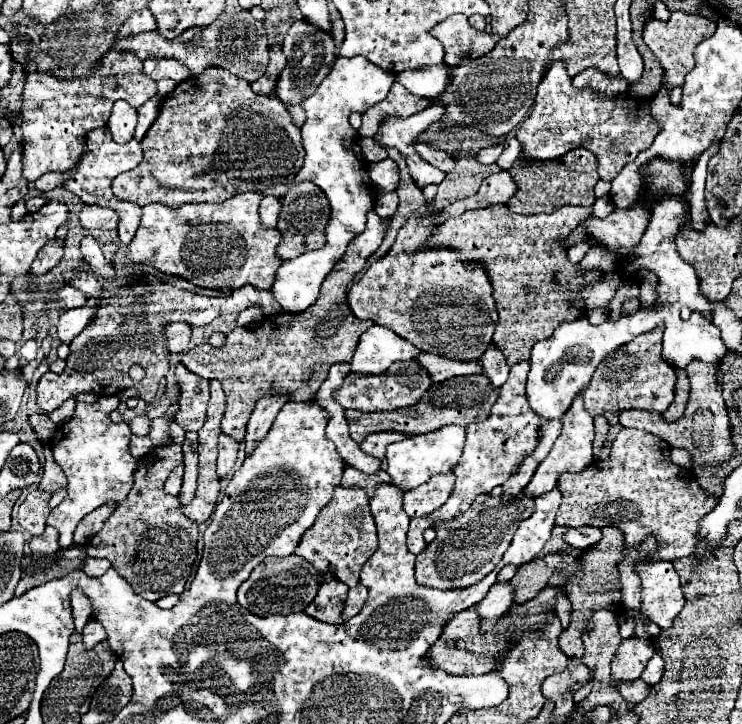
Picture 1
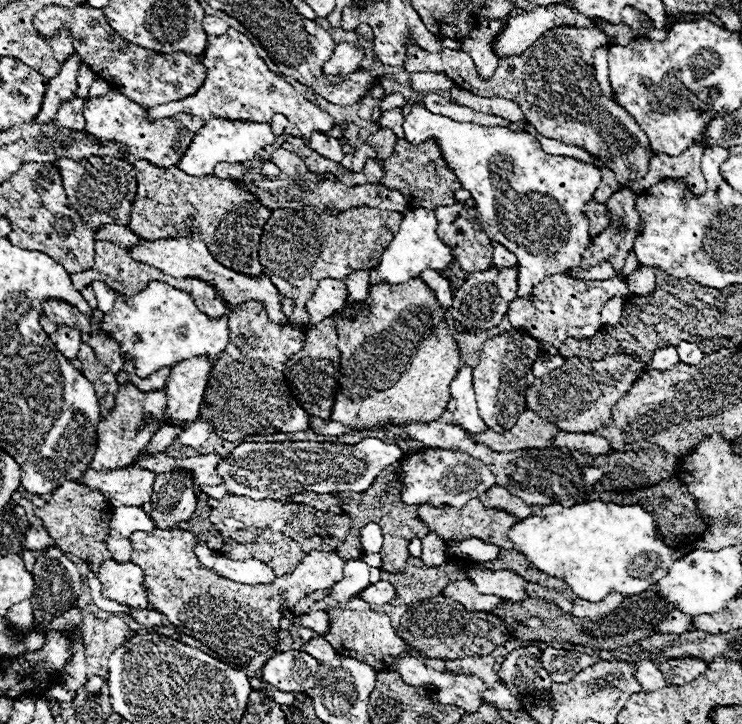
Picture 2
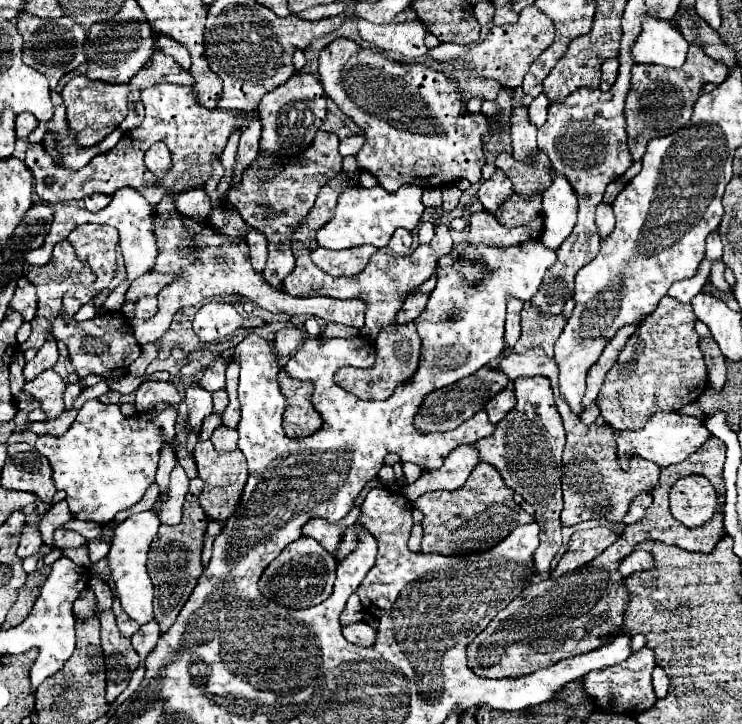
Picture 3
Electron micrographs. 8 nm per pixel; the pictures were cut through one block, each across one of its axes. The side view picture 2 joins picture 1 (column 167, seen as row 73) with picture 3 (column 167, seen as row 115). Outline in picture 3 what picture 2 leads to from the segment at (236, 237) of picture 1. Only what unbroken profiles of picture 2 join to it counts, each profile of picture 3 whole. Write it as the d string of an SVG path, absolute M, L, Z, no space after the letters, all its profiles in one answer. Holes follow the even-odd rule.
M156 142L152 144L152 148L146 152L144 156L146 168L154 174L156 184L162 184L162 180L166 178L166 174L172 168L172 158L170 158L170 150L166 148L164 142ZM164 194L164 198L156 206L154 236L158 244L158 256L150 272L174 274L174 282L166 284L158 292L158 312L152 318L130 320L130 326L140 346L158 340L168 330L172 322L172 314L176 314L180 308L196 306L212 298L222 298L230 294L244 296L252 304L266 308L270 312L284 312L290 316L308 314L308 316L318 316L326 322L340 322L354 328L364 326L364 310L366 310L364 300L334 300L334 298L324 298L324 296L294 298L294 296L288 296L284 290L270 288L262 272L252 272L252 264L248 258L248 244L244 238L230 240L220 230L212 228L208 220L196 220L196 218L180 214L174 206L174 200L168 194Z

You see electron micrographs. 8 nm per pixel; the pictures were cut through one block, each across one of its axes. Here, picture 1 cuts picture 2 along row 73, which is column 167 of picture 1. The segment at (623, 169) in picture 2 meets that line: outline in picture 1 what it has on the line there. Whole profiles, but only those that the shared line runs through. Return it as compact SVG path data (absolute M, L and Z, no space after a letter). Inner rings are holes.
M172 420L168 430L168 444L154 448L148 456L138 460L134 472L134 486L130 494L116 504L114 514L104 522L102 530L90 538L86 552L92 558L106 558L114 570L146 600L156 602L166 594L182 594L184 584L196 560L198 524L188 520L176 496L164 494L162 486L172 468L182 464L184 430Z

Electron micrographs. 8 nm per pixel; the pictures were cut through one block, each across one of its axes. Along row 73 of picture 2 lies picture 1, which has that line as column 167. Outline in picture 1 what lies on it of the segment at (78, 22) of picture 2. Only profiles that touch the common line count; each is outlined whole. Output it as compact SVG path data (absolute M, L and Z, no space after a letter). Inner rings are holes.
M220 66L206 68L202 74L182 80L164 96L158 118L142 138L142 150L142 164L116 176L112 182L112 192L118 200L134 202L138 206L160 202L176 208L186 202L222 202L238 192L258 192L276 182L292 182L304 162L300 128L292 124L284 104L276 96L260 96L252 92L246 80L232 76Z

